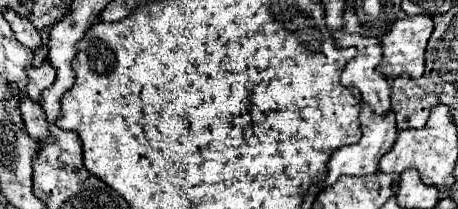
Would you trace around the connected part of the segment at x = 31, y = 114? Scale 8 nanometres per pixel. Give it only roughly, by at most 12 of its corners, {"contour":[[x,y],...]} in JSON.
{"contour":[[24,96],[20,112],[34,140],[52,142],[40,104]]}

